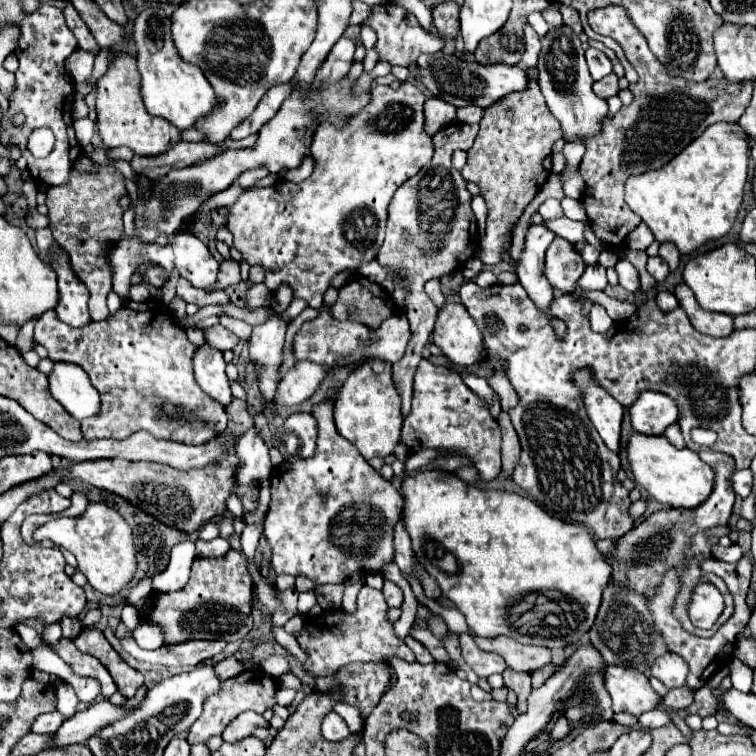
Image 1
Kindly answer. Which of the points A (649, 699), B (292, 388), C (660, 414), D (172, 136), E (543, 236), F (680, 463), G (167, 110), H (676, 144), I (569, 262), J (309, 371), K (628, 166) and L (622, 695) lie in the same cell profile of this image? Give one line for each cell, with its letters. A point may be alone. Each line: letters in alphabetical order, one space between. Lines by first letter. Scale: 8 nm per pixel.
A L
B J
C
D
E
F
G
H K
I

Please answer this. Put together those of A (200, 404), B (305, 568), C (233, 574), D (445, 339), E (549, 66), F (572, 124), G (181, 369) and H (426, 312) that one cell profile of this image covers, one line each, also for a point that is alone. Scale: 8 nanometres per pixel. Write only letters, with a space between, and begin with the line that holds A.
A G
B
C
D
E F
H

